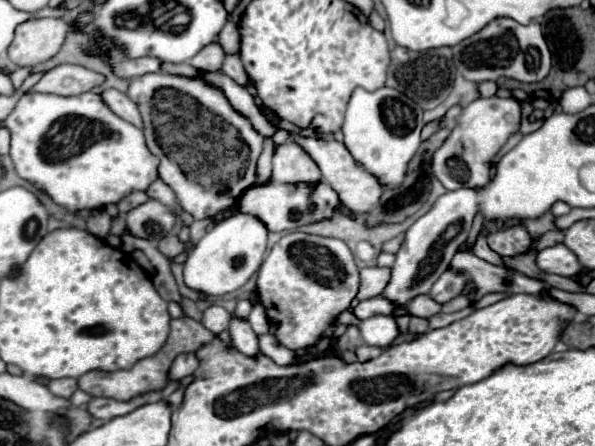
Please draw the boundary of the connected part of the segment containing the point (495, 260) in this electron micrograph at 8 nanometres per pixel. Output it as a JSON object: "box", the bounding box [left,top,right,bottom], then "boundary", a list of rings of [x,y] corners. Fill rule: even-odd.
{"box":[471,233,503,265],"boundary":[[[481,233],[471,251],[477,255],[479,258],[492,263],[494,265],[503,265],[503,258],[500,258],[496,252],[492,251],[486,240],[486,236]]]}

